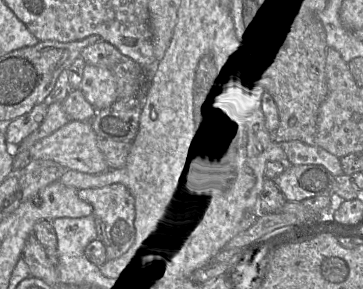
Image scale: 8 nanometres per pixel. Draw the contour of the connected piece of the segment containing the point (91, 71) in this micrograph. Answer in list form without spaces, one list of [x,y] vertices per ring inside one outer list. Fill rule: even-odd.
[[[86,63],[79,89],[96,111],[109,107],[118,99],[115,77],[102,66]]]

